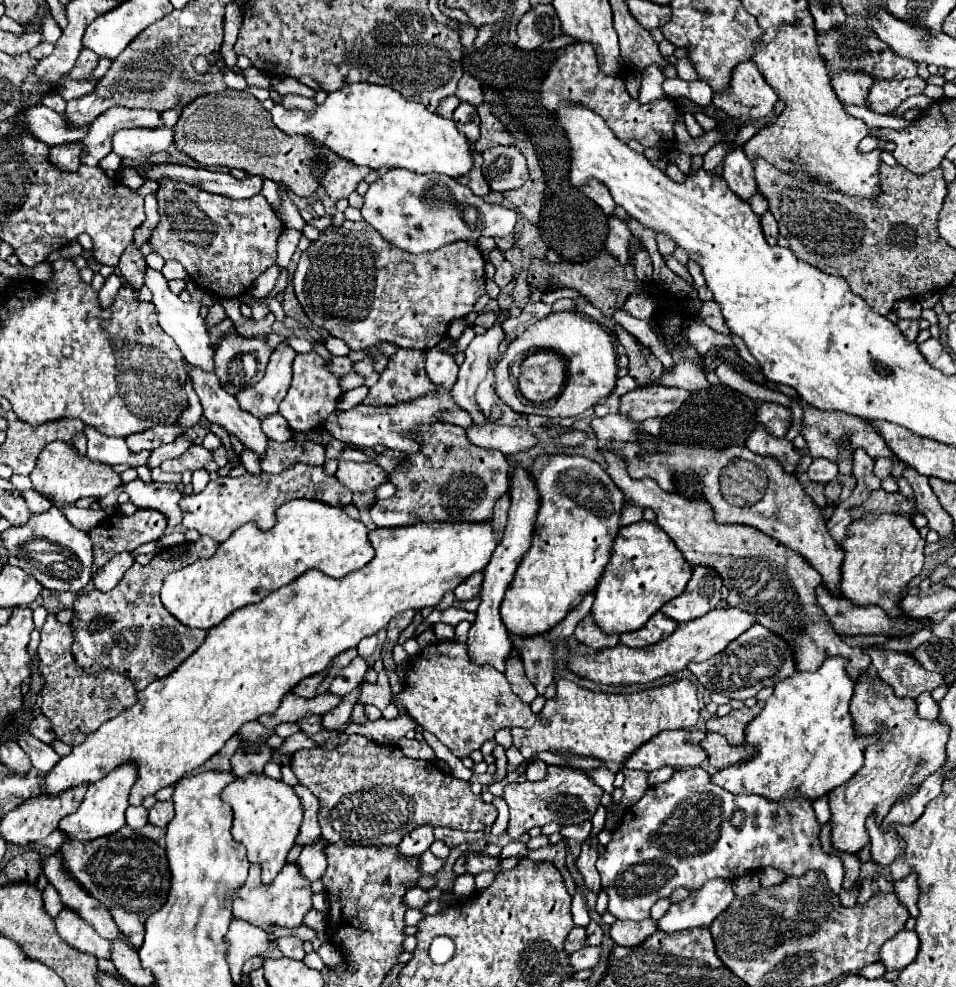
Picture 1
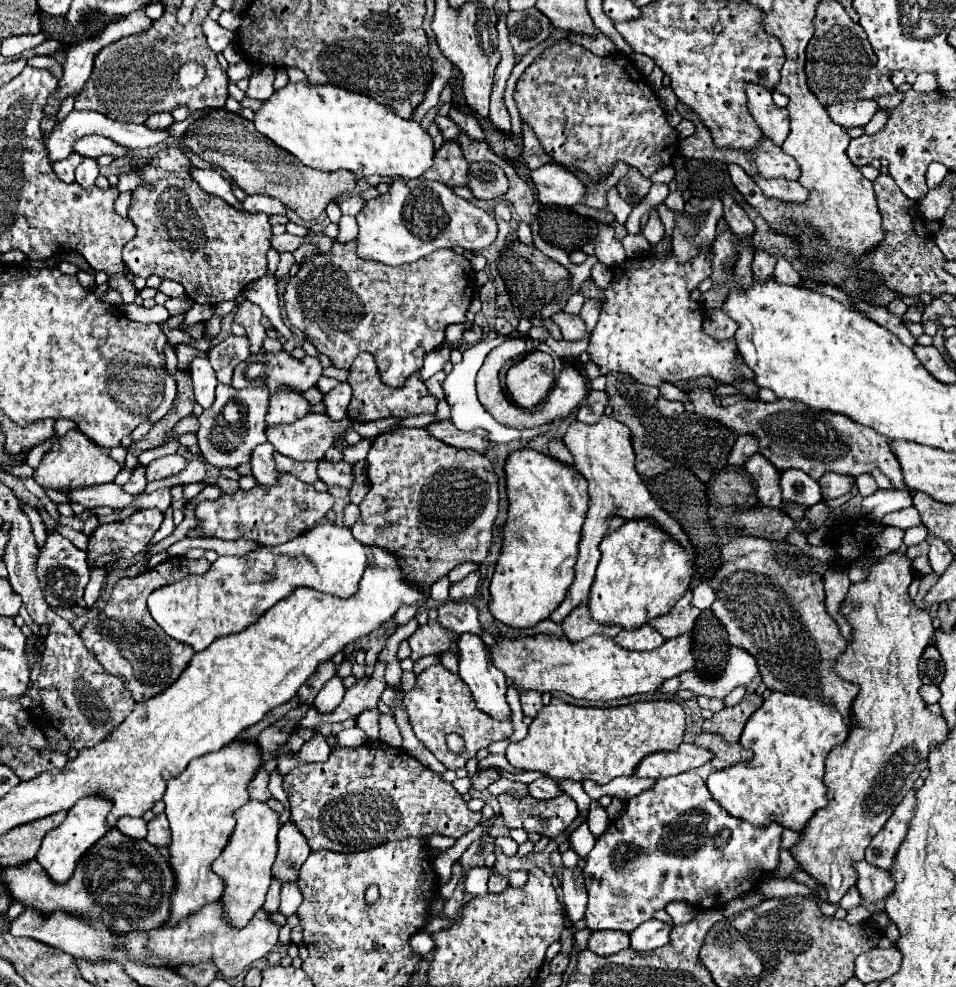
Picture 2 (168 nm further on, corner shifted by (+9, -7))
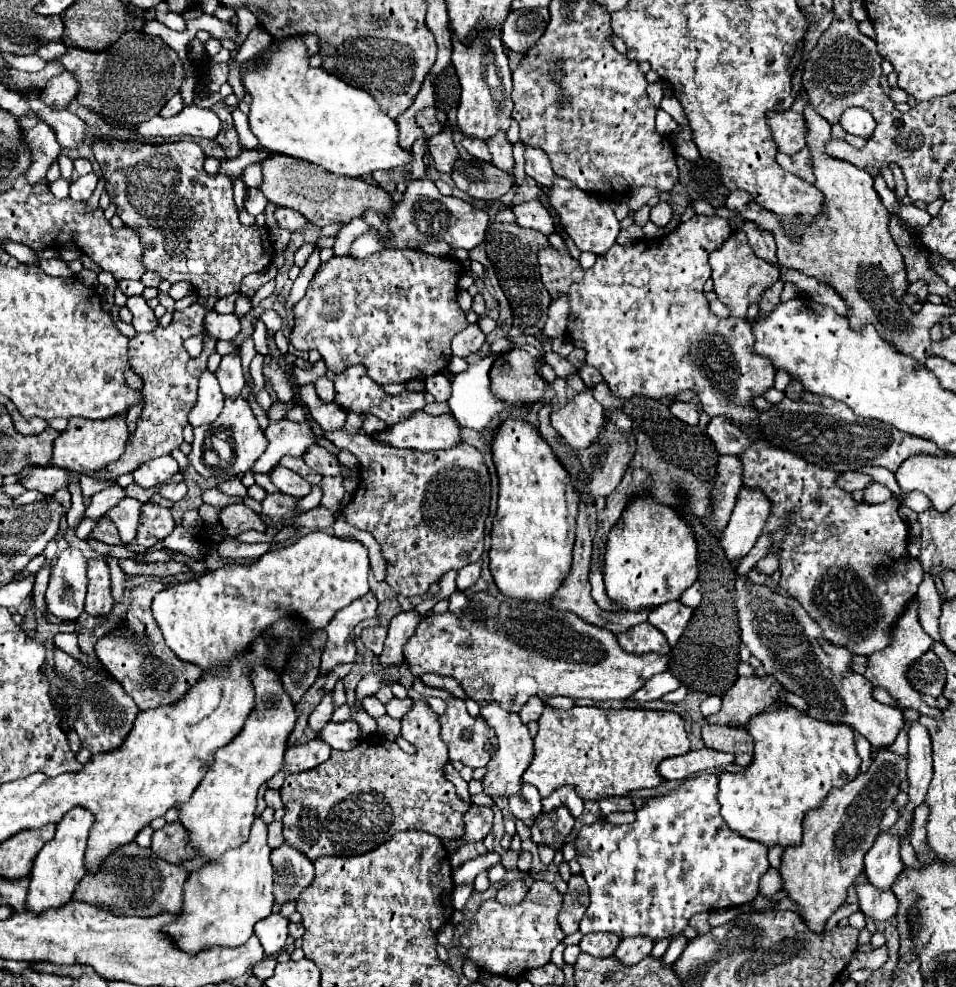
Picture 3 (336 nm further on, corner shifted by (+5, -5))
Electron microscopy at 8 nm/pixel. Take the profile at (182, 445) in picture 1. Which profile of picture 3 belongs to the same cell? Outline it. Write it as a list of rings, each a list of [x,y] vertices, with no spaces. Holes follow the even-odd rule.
[[[109,486],[109,488],[105,488],[105,490],[101,490],[101,492],[97,492],[93,498],[91,498],[91,502],[89,502],[89,506],[85,508],[85,518],[99,518],[99,516],[103,516],[107,510],[111,510],[121,498],[123,498],[125,494],[123,494],[123,488],[121,486]]]

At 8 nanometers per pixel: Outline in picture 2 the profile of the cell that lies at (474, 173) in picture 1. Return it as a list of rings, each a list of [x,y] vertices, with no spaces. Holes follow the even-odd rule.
[[[445,142],[439,152],[435,152],[435,168],[427,172],[425,178],[439,180],[451,188],[467,186],[469,164],[457,142]]]

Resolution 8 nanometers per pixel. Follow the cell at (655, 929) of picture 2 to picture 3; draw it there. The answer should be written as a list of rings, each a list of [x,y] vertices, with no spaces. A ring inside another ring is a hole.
[[[625,938],[615,950],[615,958],[623,966],[633,966],[635,962],[641,962],[651,952],[653,944],[655,942],[651,942],[649,938]]]

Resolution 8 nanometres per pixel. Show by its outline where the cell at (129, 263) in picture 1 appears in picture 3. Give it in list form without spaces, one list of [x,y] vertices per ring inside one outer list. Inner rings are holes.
[[[131,296],[127,300],[127,308],[133,314],[133,322],[131,324],[133,324],[133,328],[137,332],[151,332],[151,330],[155,330],[159,326],[153,310],[147,306],[147,302],[141,296]]]

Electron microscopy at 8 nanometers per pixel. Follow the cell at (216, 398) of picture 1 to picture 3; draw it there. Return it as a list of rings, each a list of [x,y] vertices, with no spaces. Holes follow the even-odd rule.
[[[277,466],[271,474],[271,480],[273,484],[283,492],[283,494],[289,494],[289,496],[295,496],[295,498],[303,498],[311,492],[311,484],[305,482],[303,478],[299,478],[297,474],[293,474],[291,470],[283,468],[283,466]]]

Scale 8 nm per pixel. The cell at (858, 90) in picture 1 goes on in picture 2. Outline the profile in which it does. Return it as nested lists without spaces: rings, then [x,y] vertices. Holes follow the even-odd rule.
[[[855,100],[831,104],[827,106],[827,110],[833,122],[837,122],[843,128],[851,128],[851,126],[865,126],[879,110],[879,106],[873,100]]]

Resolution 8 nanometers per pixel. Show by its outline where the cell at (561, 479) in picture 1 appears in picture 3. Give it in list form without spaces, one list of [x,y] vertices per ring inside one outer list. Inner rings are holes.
[[[503,420],[491,442],[491,454],[499,476],[499,500],[491,530],[489,570],[505,596],[549,602],[571,568],[579,496],[551,446],[525,420]]]

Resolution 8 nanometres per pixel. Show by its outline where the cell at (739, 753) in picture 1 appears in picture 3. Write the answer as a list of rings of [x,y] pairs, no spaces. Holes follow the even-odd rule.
[[[703,724],[701,736],[707,748],[735,754],[735,764],[749,766],[753,760],[753,738],[743,726]]]

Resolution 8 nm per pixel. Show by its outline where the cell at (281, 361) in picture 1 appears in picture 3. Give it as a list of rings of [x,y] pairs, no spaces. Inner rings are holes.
[[[229,398],[225,400],[225,408],[223,412],[219,414],[217,422],[213,426],[199,426],[195,428],[195,438],[193,438],[193,444],[191,444],[191,454],[187,456],[191,466],[203,476],[203,478],[225,478],[225,476],[237,476],[237,474],[243,474],[251,468],[251,462],[255,462],[255,458],[259,458],[259,454],[263,454],[263,450],[267,448],[267,438],[263,438],[263,432],[259,430],[259,424],[257,424],[257,418],[253,416],[251,412],[251,406],[247,400],[243,398],[237,398],[235,402],[231,402]],[[213,440],[221,440],[223,444],[227,442],[229,450],[223,448],[217,448],[221,452],[215,450],[215,444]]]

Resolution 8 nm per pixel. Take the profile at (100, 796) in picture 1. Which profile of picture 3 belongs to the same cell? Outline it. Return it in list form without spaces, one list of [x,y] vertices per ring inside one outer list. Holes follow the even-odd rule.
[[[81,806],[71,808],[71,812],[65,814],[65,818],[57,824],[57,832],[51,842],[47,842],[41,852],[35,858],[33,870],[29,874],[29,892],[25,898],[27,912],[43,914],[49,908],[61,908],[71,898],[79,884],[79,880],[85,876],[83,870],[83,854],[87,848],[87,834],[95,822],[95,816],[89,810],[83,810]]]

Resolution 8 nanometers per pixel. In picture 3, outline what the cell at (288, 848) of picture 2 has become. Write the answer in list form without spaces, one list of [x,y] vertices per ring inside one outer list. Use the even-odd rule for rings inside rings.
[[[281,844],[271,854],[271,864],[275,870],[273,886],[275,886],[275,902],[295,902],[299,894],[311,886],[313,882],[313,864],[293,850],[287,844]]]

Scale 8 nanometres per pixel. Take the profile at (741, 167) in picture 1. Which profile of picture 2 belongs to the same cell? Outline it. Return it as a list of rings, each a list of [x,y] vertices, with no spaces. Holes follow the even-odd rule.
[[[731,196],[723,198],[723,218],[727,220],[727,224],[735,232],[735,236],[751,236],[755,230],[745,208],[741,204],[737,204]]]

